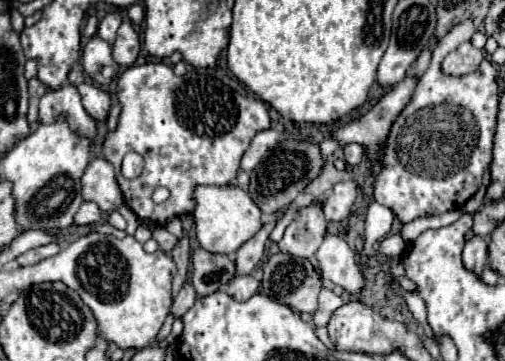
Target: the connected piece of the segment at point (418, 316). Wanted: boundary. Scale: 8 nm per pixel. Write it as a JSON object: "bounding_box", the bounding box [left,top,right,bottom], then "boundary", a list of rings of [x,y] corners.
{"bounding_box":[390,280,438,341],"boundary":[[[393,280],[390,286],[395,288],[399,294],[404,297],[408,309],[413,314],[413,317],[419,322],[424,335],[430,337],[430,339],[434,339],[434,341],[438,341],[436,335],[434,335],[434,331],[430,329],[427,323],[427,309],[423,299],[414,293],[405,291],[396,280]]]}

